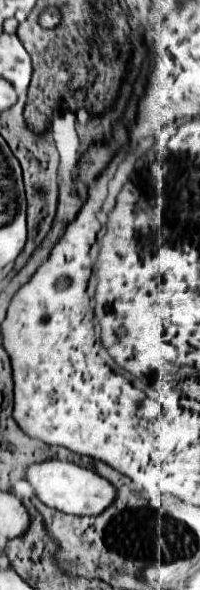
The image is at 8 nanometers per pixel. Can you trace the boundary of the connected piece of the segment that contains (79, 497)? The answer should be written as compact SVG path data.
M44 460L44 462L30 464L24 472L24 478L34 488L42 504L66 514L76 514L76 516L100 514L104 508L108 508L108 504L112 504L116 496L112 484L108 484L102 476L66 460Z

